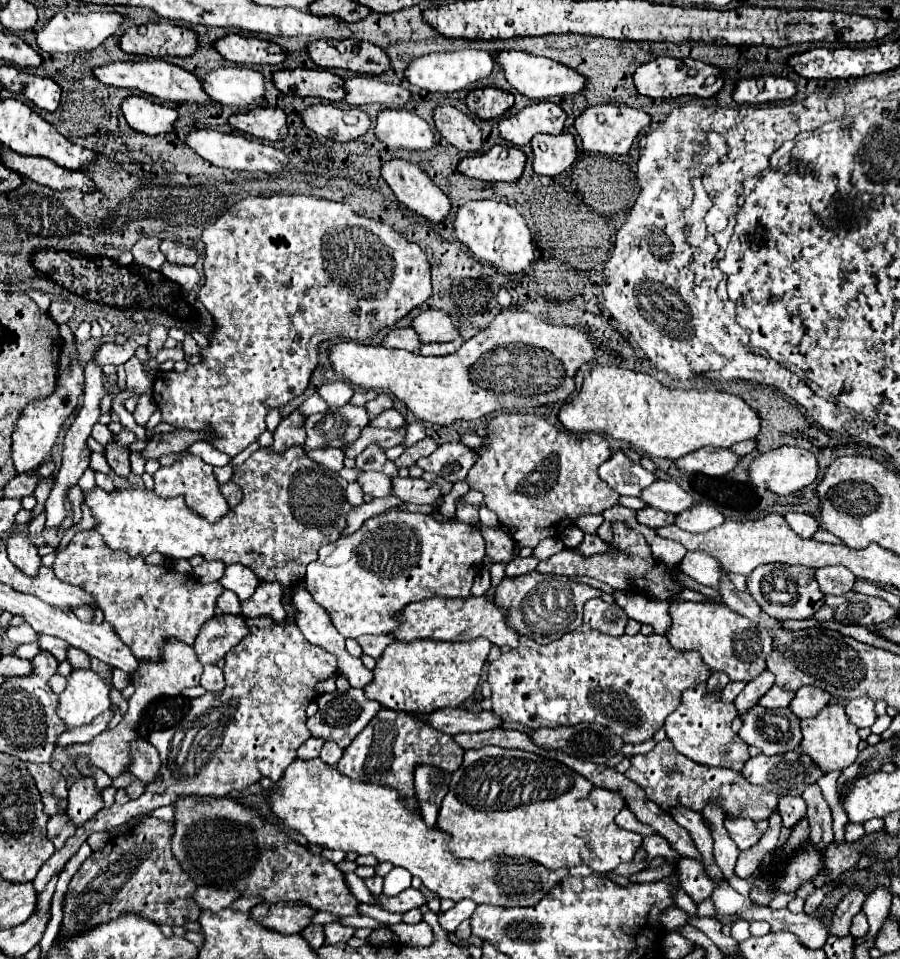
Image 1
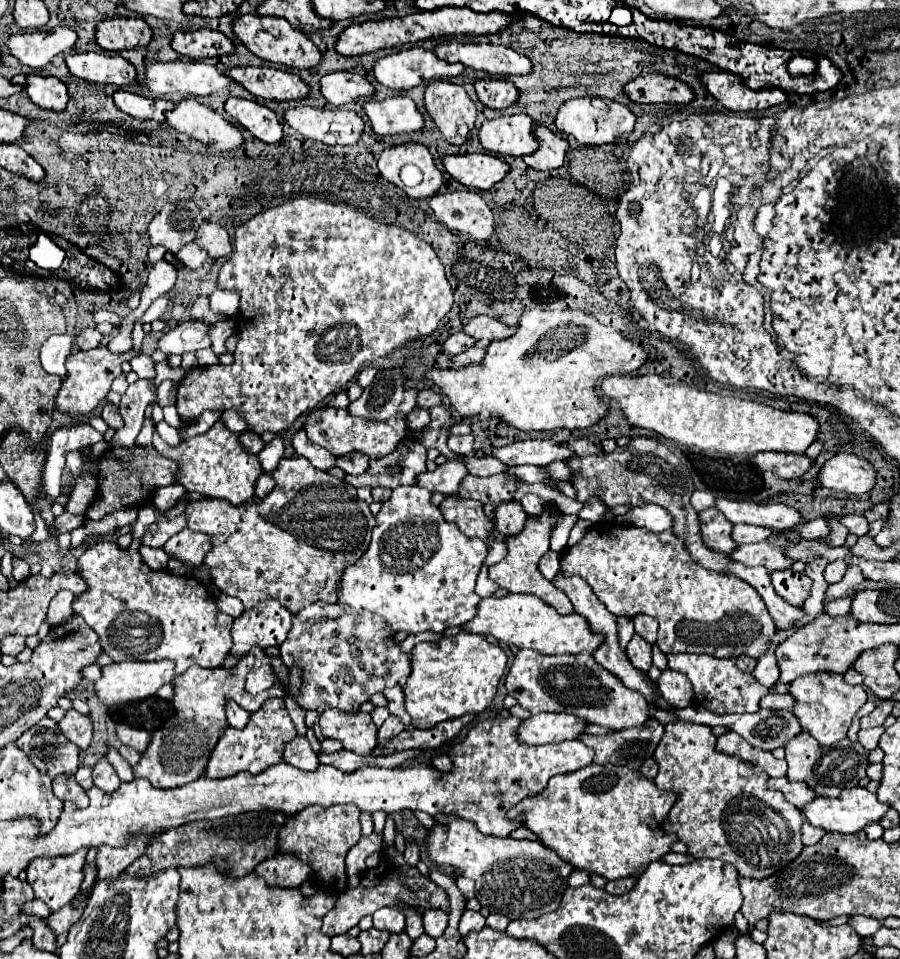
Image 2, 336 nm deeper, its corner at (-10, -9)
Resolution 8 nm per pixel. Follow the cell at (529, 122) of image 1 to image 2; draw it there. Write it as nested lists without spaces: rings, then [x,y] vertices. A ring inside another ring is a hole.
[[[520,113],[520,115],[484,121],[478,135],[482,147],[490,153],[524,157],[540,147],[534,129],[536,129],[534,119],[530,115]]]

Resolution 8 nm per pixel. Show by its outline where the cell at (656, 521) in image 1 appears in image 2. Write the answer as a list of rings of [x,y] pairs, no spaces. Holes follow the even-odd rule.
[[[714,507],[700,511],[698,519],[700,519],[700,535],[708,549],[728,553],[736,547],[734,541],[730,539],[732,523],[728,523],[726,517],[718,515],[718,511],[714,511]]]

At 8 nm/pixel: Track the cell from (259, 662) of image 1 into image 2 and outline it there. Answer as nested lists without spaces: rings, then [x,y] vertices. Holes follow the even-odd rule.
[[[268,699],[256,713],[250,715],[250,721],[244,729],[234,727],[224,729],[202,775],[208,779],[224,779],[238,771],[248,771],[254,775],[262,773],[266,767],[284,761],[284,749],[294,737],[296,729],[288,715],[284,699]]]

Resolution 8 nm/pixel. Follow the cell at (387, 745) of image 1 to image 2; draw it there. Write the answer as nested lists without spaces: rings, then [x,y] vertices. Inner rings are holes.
[[[390,715],[390,717],[384,721],[384,725],[378,729],[378,745],[384,747],[392,737],[398,737],[402,731],[404,731],[402,721],[400,721],[398,717]]]

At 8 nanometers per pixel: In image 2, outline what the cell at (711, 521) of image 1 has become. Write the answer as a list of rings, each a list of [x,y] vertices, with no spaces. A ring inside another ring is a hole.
[[[734,525],[732,529],[732,539],[736,545],[744,543],[760,543],[764,541],[772,531],[766,527],[756,527],[756,525]]]

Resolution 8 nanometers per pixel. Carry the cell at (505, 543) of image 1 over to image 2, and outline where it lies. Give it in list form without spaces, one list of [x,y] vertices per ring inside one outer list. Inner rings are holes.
[[[510,501],[510,503],[500,503],[496,507],[494,519],[496,519],[496,531],[502,537],[512,537],[512,535],[522,533],[524,525],[528,521],[528,515],[524,513],[520,503]]]

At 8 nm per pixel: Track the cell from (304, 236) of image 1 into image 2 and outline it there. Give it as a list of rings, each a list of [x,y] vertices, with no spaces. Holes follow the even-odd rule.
[[[316,197],[308,199],[292,199],[288,203],[282,203],[278,207],[266,209],[258,215],[254,215],[248,223],[240,225],[234,235],[234,251],[232,255],[224,261],[224,265],[218,271],[218,287],[236,291],[240,293],[240,307],[238,307],[238,343],[236,343],[236,353],[234,353],[234,363],[232,365],[210,365],[210,367],[196,367],[186,373],[186,377],[178,385],[178,395],[176,395],[176,409],[184,425],[194,423],[204,411],[238,411],[240,417],[246,421],[248,429],[262,435],[264,431],[272,433],[284,433],[302,413],[314,409],[322,399],[328,395],[336,395],[346,389],[346,385],[354,379],[354,375],[370,365],[370,361],[382,359],[396,351],[398,347],[404,347],[420,337],[432,335],[434,329],[438,327],[440,319],[452,309],[454,295],[450,289],[450,283],[444,273],[444,265],[436,257],[434,249],[412,235],[410,231],[394,225],[384,225],[374,221],[372,217],[362,215],[360,211],[348,207],[346,203],[332,203],[332,201],[322,201]]]

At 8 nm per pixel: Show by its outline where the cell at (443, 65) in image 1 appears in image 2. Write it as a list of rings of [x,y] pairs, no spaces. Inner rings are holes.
[[[412,47],[378,59],[374,65],[374,77],[390,89],[410,91],[420,83],[458,77],[464,69],[466,67],[462,63],[446,63],[438,59],[434,51]]]

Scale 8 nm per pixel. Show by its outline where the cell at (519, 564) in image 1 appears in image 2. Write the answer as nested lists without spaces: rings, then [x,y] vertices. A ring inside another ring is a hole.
[[[548,551],[548,553],[540,559],[538,567],[540,567],[540,573],[542,573],[546,579],[554,579],[556,573],[558,573],[558,567],[560,567],[560,553]]]

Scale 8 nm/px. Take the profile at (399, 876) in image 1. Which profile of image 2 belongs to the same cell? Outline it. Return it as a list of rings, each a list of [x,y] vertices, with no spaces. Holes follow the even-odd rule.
[[[382,907],[372,917],[374,917],[374,927],[376,929],[386,929],[390,933],[398,933],[406,925],[404,923],[406,917],[398,909],[394,909],[394,907]]]

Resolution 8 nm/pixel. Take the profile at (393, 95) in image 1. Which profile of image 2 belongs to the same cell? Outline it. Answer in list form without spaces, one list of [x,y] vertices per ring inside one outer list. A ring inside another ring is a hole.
[[[338,71],[338,73],[324,75],[320,79],[320,85],[322,85],[322,95],[332,105],[346,105],[358,99],[364,101],[376,95],[374,85],[366,77],[358,73],[350,73],[350,71]]]

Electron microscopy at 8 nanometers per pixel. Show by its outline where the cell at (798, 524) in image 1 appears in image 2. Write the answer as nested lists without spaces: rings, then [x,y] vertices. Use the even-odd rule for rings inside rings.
[[[826,515],[826,519],[838,519],[840,525],[844,525],[850,533],[854,533],[858,537],[862,537],[862,535],[868,533],[868,521],[862,515],[840,515],[840,517]]]

